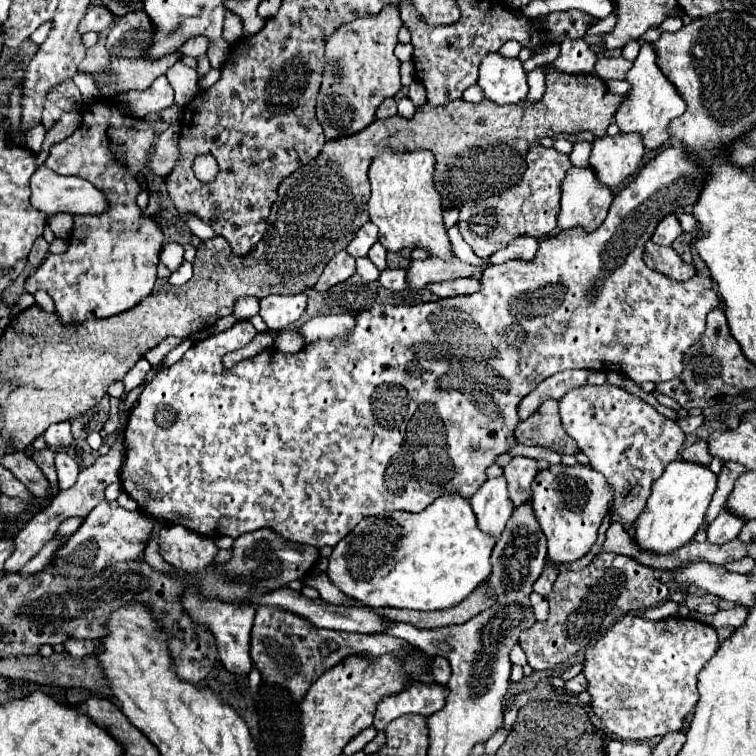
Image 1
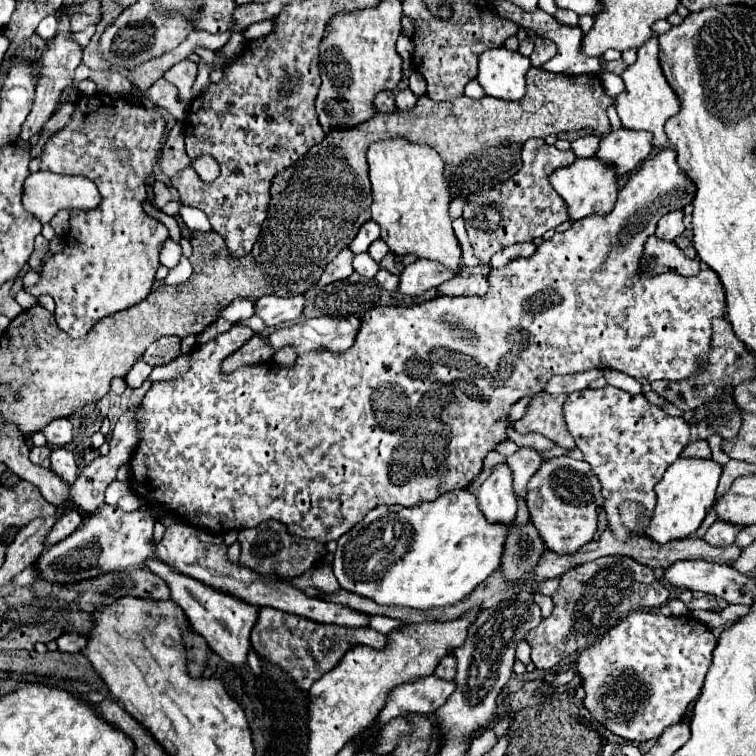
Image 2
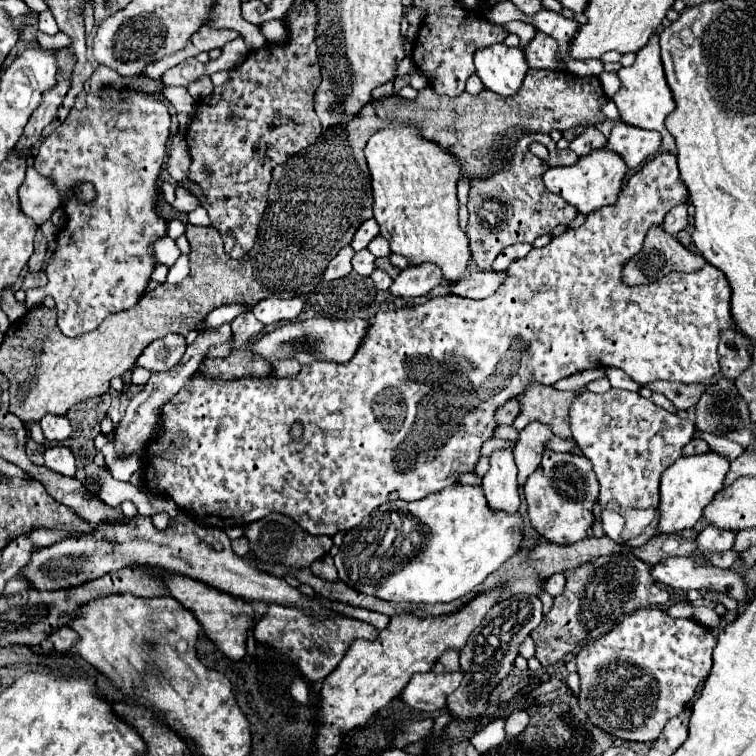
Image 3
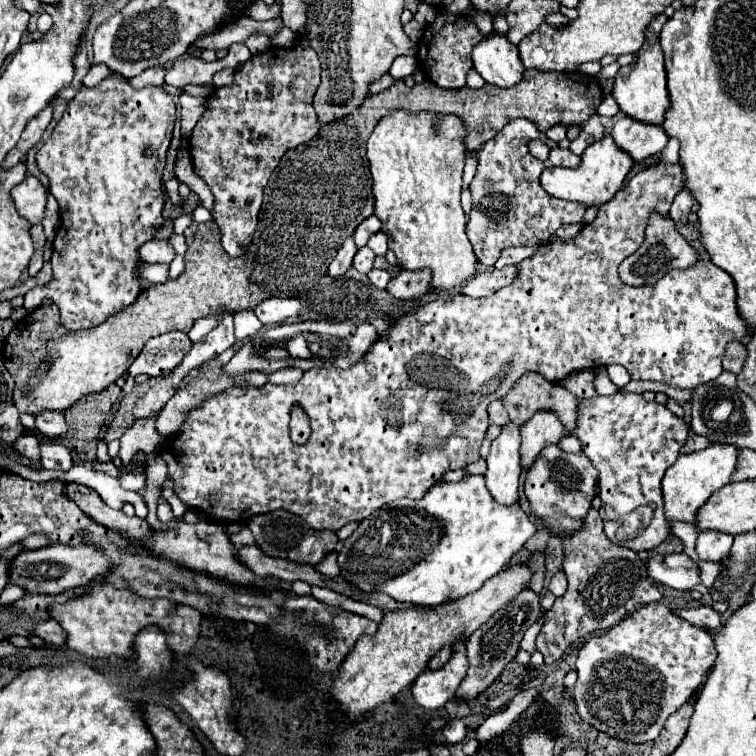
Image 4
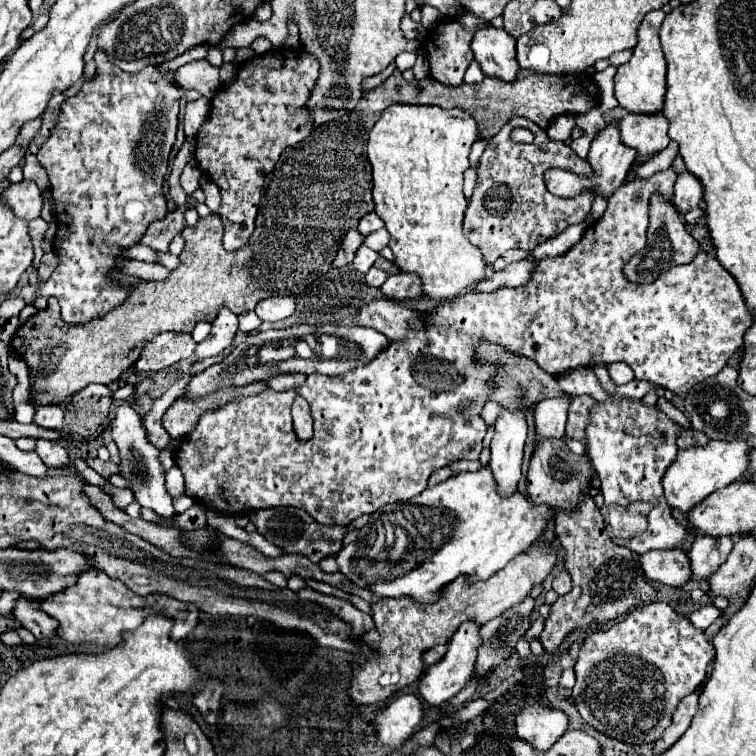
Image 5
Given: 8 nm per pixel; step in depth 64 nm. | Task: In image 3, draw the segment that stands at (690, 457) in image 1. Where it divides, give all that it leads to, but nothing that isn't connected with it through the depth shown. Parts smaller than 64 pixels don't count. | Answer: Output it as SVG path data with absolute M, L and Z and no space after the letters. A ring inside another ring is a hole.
M692 438L692 440L684 446L684 452L682 452L682 454L686 454L686 456L688 456L688 454L690 454L690 456L692 456L692 454L706 454L708 450L710 450L710 446L708 446L702 438Z

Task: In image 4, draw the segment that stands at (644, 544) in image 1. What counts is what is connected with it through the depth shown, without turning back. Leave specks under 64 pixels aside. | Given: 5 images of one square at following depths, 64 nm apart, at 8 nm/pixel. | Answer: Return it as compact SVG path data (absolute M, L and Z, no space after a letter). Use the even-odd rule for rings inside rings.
M710 444L706 450L680 454L674 466L666 470L662 478L662 496L664 496L664 514L666 520L672 522L696 522L696 512L704 502L712 496L712 492L720 490L730 482L732 472L736 470L738 448L732 444Z

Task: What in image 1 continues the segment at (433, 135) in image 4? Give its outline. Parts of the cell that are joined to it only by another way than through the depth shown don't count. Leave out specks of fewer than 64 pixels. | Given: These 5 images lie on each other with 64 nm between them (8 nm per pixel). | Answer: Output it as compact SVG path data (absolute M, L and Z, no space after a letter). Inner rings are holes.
M384 150L374 158L370 166L370 182L372 196L368 200L370 220L378 226L380 244L390 250L402 250L406 246L422 246L438 258L452 258L450 242L446 228L442 224L442 200L434 190L432 182L434 172L434 154L428 150L394 154L392 150Z

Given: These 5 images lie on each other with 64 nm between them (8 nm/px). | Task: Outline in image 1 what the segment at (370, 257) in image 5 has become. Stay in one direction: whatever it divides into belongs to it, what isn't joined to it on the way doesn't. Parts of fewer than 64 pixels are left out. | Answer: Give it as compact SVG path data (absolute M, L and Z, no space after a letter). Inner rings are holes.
M358 258L356 260L356 274L360 278L364 278L366 282L372 282L372 280L378 280L380 270L370 262L370 258Z

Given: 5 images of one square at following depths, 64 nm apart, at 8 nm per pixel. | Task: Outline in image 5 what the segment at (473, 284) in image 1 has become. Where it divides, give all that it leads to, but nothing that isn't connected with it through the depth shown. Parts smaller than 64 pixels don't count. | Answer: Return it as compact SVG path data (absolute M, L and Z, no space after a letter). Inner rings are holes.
M526 258L522 262L514 262L510 266L506 266L506 270L500 270L500 272L494 272L490 276L486 276L484 280L476 282L472 286L474 292L494 292L498 288L516 288L516 286L522 286L530 274L532 274L532 266L534 266L534 258Z

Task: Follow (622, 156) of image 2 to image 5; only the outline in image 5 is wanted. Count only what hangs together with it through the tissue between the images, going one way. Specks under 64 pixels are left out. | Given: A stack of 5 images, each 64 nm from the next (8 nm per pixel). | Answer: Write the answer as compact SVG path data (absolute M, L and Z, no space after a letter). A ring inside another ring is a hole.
M626 114L620 122L620 142L628 148L634 148L638 156L658 154L668 144L668 124L664 114L640 116L640 114Z

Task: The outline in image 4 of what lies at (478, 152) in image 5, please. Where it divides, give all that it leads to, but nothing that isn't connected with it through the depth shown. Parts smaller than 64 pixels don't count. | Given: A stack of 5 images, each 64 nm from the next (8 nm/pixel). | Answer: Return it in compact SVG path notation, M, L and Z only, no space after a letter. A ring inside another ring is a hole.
M477 152L468 153L466 156L465 167L463 171L463 186L462 186L463 189L471 184L476 174L477 165L478 165L478 153Z

